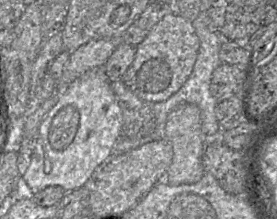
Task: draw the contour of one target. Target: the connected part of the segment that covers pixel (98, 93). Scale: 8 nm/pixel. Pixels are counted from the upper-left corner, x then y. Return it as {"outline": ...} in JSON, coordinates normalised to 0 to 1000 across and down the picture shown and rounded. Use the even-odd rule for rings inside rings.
{"outline":[[[372,315],[321,324],[256,374],[141,575],[105,758],[79,804],[87,872],[130,886],[166,854],[217,849],[235,877],[256,877],[300,854],[343,772],[408,703],[440,566],[437,484]]]}

